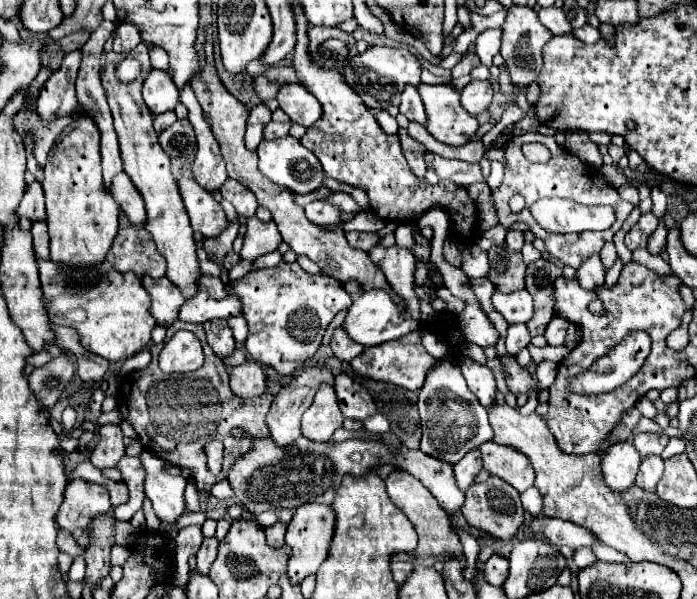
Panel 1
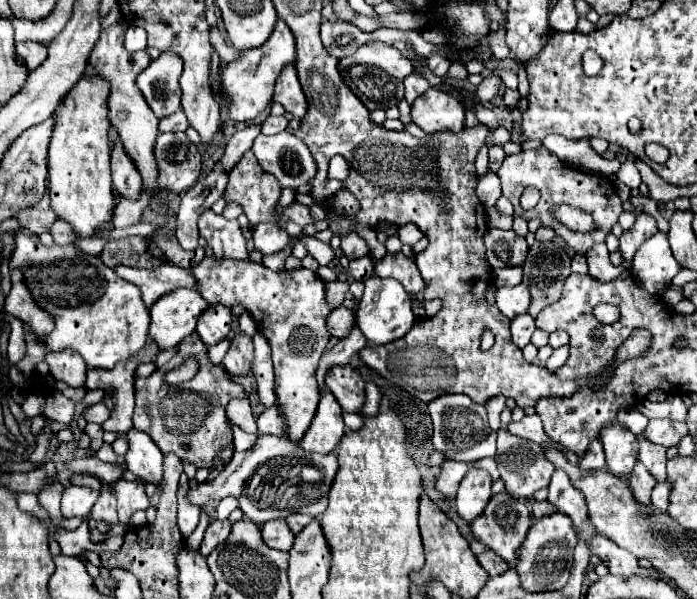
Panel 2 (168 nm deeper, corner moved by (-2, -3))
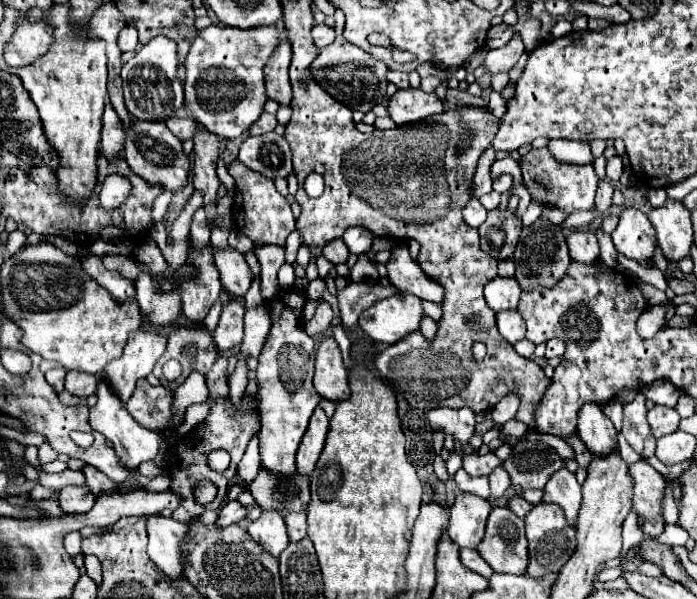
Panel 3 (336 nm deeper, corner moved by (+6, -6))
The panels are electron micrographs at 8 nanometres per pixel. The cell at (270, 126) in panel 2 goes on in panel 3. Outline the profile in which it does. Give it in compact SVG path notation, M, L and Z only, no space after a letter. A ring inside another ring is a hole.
M264 112L264 114L258 118L258 122L252 124L250 134L252 134L252 136L260 136L260 134L266 134L266 132L272 132L272 130L276 128L276 124L278 124L278 122L276 122L276 116Z

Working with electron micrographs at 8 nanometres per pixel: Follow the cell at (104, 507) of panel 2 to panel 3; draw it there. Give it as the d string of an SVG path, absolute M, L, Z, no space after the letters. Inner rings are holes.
M84 466L82 472L86 474L86 484L92 490L92 494L98 498L102 492L116 492L116 484L106 478L100 470L96 470L94 466Z

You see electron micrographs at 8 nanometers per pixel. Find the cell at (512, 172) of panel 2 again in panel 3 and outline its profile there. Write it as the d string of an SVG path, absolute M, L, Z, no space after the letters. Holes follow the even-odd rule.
M548 148L530 150L526 156L518 160L522 180L526 190L530 192L532 202L560 208L566 214L572 214L576 210L592 210L594 208L594 196L598 188L598 176L592 166L572 166L558 162Z

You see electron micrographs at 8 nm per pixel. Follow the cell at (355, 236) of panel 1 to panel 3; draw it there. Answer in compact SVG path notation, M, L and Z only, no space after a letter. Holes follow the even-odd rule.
M338 238L338 240L332 240L332 242L326 244L326 248L322 250L322 256L328 258L332 264L344 264L348 260L348 256L350 256L350 250L344 244L344 240Z

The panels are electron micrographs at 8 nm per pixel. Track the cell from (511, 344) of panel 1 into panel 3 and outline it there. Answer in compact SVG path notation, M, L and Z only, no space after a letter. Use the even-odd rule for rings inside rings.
M504 310L496 314L498 320L498 332L502 334L502 338L506 338L510 344L516 344L518 340L524 338L526 334L526 326L522 316L516 310Z

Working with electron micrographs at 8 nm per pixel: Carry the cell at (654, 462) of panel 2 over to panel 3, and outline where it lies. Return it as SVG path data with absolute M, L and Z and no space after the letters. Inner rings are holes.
M638 398L638 402L624 404L624 428L622 434L628 444L638 452L642 458L650 458L656 452L656 438L650 434L646 422L646 398Z

